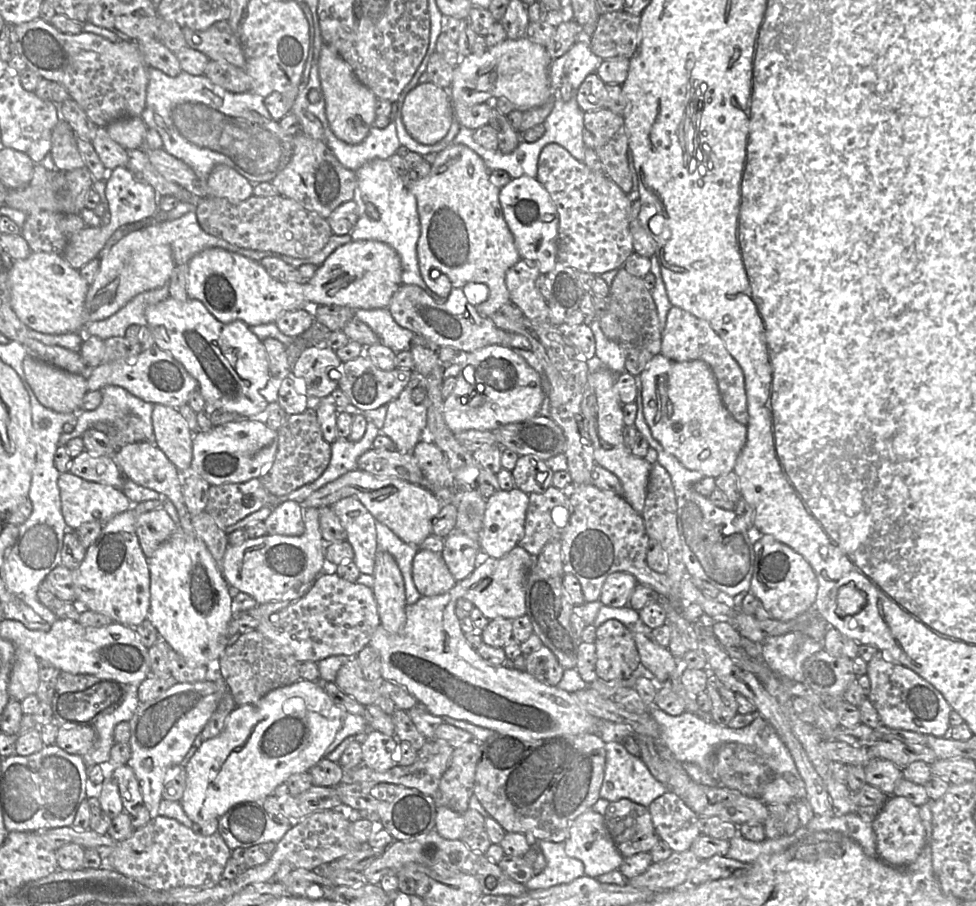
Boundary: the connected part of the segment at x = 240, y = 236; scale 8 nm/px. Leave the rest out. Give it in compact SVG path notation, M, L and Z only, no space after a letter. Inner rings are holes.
M282 195L248 199L232 203L225 198L206 196L198 201L196 216L208 234L245 249L273 251L294 258L309 258L319 252L333 234L327 219L303 208Z

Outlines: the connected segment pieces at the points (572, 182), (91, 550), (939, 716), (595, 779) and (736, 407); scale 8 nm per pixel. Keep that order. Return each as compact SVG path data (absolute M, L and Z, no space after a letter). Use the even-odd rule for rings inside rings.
M556 143L546 145L540 154L536 179L548 192L559 216L557 259L559 262L595 276L621 268L634 252L630 232L632 201L604 172L595 172L585 163L575 159L565 148Z
M149 500L133 504L130 509L114 516L103 525L100 536L88 547L79 567L73 570L76 603L79 607L103 614L111 618L114 623L131 628L137 627L148 618L150 609L150 571L148 558L141 549L135 525L137 518L141 514L162 508L163 502L161 500Z
M880 651L868 662L866 674L870 680L868 700L875 707L882 725L934 737L948 735L952 708L944 696L927 680L892 661Z
M494 732L486 741L480 743L481 758L478 761L474 781L474 794L488 812L506 832L522 833L530 840L534 841L551 841L555 843L564 842L568 837L570 826L573 821L583 814L600 798L600 788L604 778L606 764L605 742L596 733L584 733L580 735L563 735L538 740L524 740L511 734Z
M672 306L667 314L665 328L662 331L660 353L675 362L691 360L706 362L716 377L721 398L726 409L737 422L745 426L747 425L747 394L743 372L736 360L726 349L722 339L708 322L679 307Z

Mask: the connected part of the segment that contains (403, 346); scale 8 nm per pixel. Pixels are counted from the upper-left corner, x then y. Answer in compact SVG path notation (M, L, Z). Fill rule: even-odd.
M388 308L354 310L355 317L368 325L378 336L380 343L392 349L395 353L410 350L414 332L400 326L390 314Z

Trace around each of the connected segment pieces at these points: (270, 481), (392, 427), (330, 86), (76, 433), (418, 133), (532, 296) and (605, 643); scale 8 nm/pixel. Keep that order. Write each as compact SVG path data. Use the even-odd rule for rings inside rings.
M312 407L300 414L287 415L277 432L278 449L275 459L260 480L270 495L280 497L312 483L323 474L330 463L331 444L324 440L316 411Z
M413 369L413 373L407 386L401 391L396 399L387 404L385 422L380 430L381 434L386 435L393 440L396 445L396 451L402 454L412 453L415 445L426 436L429 399L426 396L424 401L420 404L415 404L412 401L412 390L418 386L426 388L426 380L424 376Z
M323 43L321 47L318 70L325 98L326 116L332 132L348 144L361 143L377 117L375 103L378 98L358 80L348 63L327 43Z
M105 386L100 389L102 402L94 410L80 411L75 429L70 433L62 433L59 446L65 446L71 439L81 437L86 430L98 422L111 422L117 414L132 413L143 422L143 434L146 441L153 442L154 430L152 412L154 404L145 402L120 386Z
M432 82L418 84L402 105L403 123L414 140L434 145L448 132L453 120L449 89Z
M520 259L505 275L510 301L514 302L530 320L549 322L549 307L536 288L540 272L533 260Z
M610 619L596 628L596 674L606 681L628 678L639 666L640 656L631 631Z

